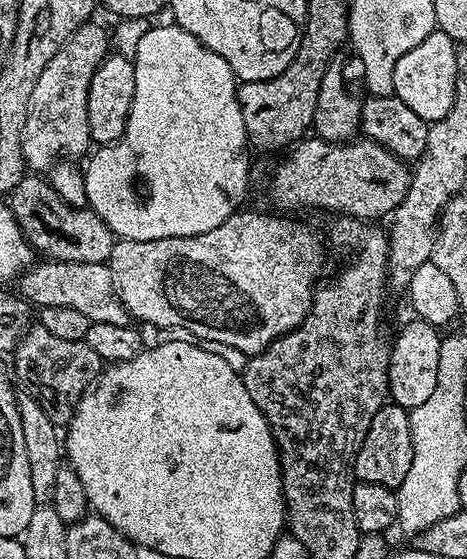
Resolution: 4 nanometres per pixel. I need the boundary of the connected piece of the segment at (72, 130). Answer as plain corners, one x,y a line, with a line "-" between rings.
90,21
77,28
75,33
71,33
71,37
59,49
59,53
55,53
55,57
47,61
43,73
39,73
39,81
35,81
35,89
31,92
31,101
27,105
27,122
23,125
23,157
25,166
30,172
48,172
62,158
60,155
83,154
84,156
90,150
87,93
91,87
91,77
95,69
99,69
99,65
110,51
108,33
97,24
97,21

